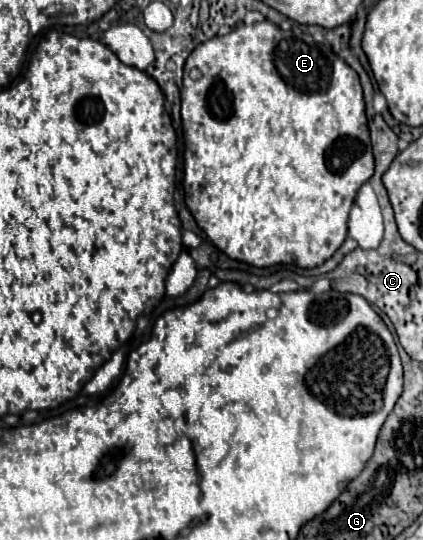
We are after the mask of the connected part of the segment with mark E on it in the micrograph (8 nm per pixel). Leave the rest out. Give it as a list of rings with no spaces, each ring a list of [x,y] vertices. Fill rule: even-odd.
[[[270,21],[242,25],[232,29],[232,33],[220,37],[216,35],[210,41],[200,43],[188,57],[184,65],[181,96],[181,119],[184,131],[184,191],[186,205],[196,219],[198,227],[206,233],[206,237],[230,259],[266,269],[272,265],[296,265],[300,269],[314,269],[328,261],[344,243],[348,233],[348,213],[352,209],[354,197],[358,189],[374,175],[374,157],[370,147],[370,131],[364,111],[362,87],[358,73],[346,65],[328,45],[314,43],[312,35],[304,29],[296,27],[292,31],[282,31],[274,27]],[[198,69],[202,73],[200,79],[192,79],[190,71]]]

